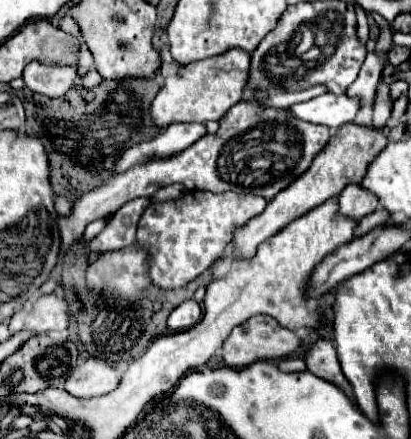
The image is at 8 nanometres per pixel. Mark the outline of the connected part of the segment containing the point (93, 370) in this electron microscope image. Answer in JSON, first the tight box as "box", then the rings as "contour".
{"box":[65,358,119,398],"contour":[[[89,358],[71,372],[71,376],[65,382],[65,390],[77,398],[93,398],[115,390],[117,384],[119,372],[111,364]]]}

